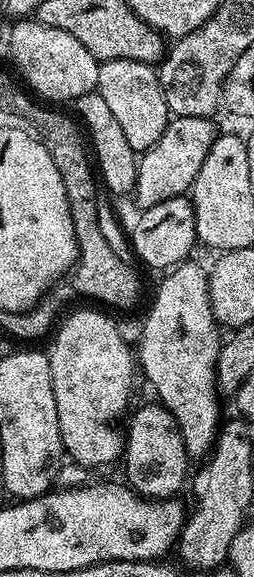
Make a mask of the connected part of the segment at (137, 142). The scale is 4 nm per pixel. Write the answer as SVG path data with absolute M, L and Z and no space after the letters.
M104 60L98 65L98 86L96 95L108 102L116 122L124 129L124 139L136 153L147 152L160 134L169 126L172 113L168 102L164 102L164 90L158 81L157 71L144 62L131 60Z

